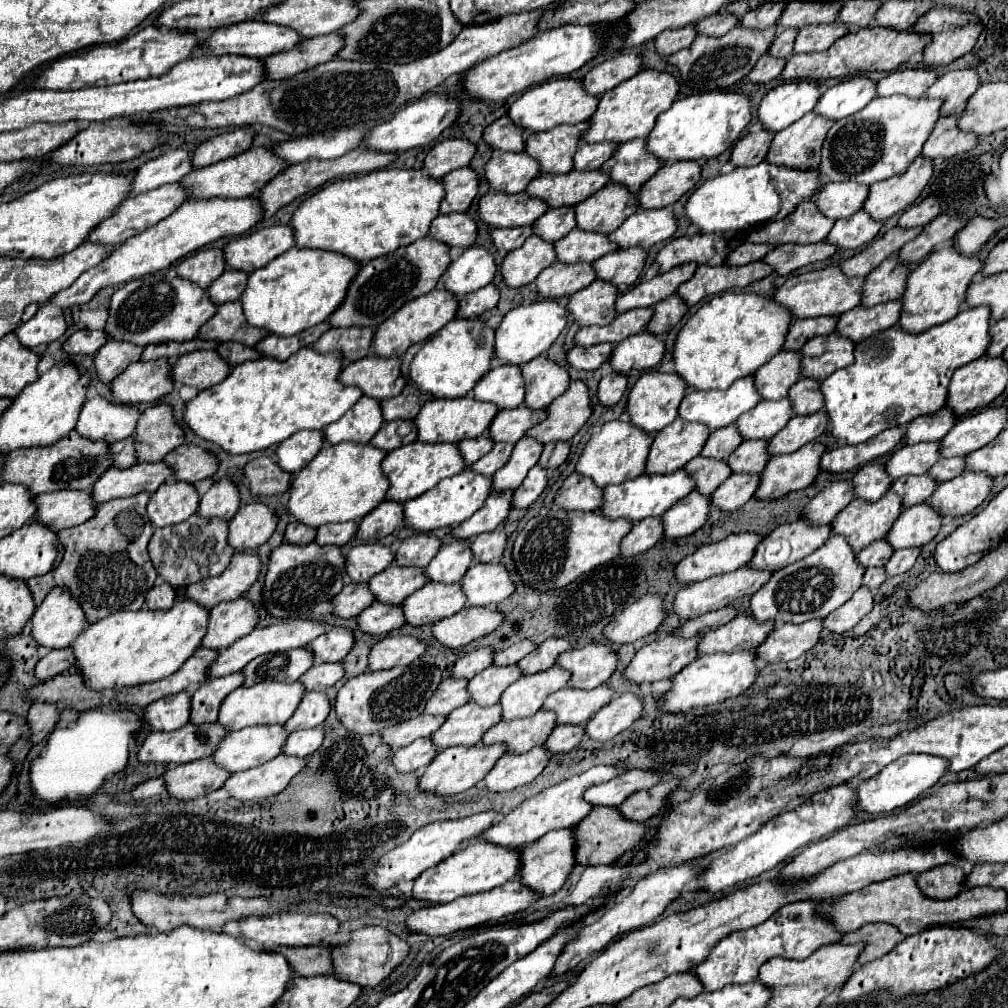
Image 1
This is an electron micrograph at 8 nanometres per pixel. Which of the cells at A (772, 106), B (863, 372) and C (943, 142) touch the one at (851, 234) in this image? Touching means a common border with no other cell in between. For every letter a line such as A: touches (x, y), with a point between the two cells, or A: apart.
A: apart
B: apart
C: apart

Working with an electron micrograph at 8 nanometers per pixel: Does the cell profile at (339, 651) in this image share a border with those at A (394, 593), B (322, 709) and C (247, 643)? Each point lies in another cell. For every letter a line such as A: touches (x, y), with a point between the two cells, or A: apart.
A: apart
B: apart
C: touches (317, 636)

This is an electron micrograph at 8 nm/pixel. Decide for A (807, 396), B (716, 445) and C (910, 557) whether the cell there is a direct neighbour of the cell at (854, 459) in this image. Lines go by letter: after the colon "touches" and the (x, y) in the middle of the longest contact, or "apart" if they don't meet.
A: apart
B: apart
C: apart

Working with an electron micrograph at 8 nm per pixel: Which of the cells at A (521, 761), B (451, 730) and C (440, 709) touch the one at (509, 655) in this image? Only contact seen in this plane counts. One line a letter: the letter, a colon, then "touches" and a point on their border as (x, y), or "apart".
A: apart
B: apart
C: apart

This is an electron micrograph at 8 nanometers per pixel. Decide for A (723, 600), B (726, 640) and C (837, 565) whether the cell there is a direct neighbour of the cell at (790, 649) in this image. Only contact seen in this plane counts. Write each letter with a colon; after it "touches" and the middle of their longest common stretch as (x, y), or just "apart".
A: apart
B: touches (763, 640)
C: touches (798, 623)

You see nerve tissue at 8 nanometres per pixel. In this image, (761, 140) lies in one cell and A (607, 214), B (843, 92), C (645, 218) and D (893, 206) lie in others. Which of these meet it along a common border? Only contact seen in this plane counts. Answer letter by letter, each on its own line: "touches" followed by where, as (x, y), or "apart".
A: apart
B: apart
C: apart
D: apart

